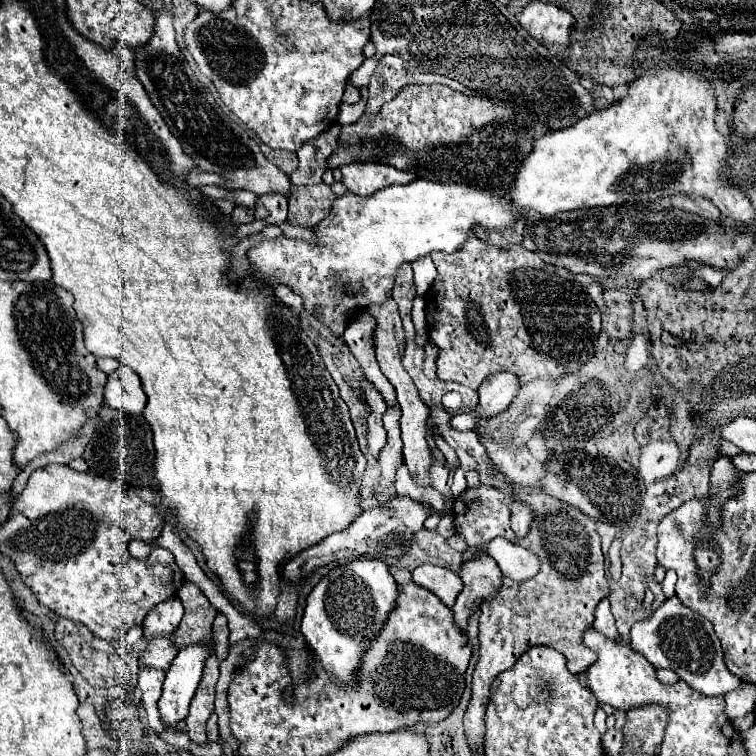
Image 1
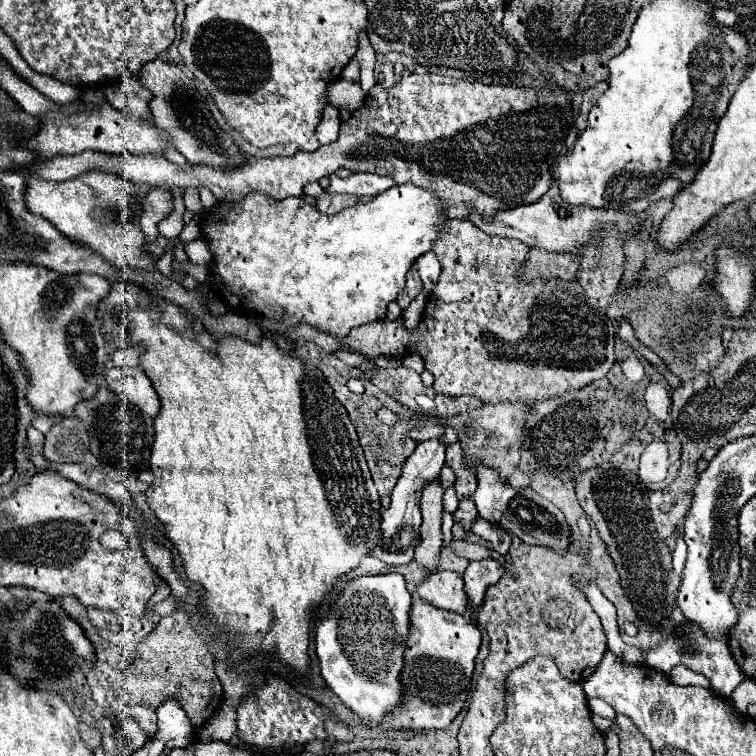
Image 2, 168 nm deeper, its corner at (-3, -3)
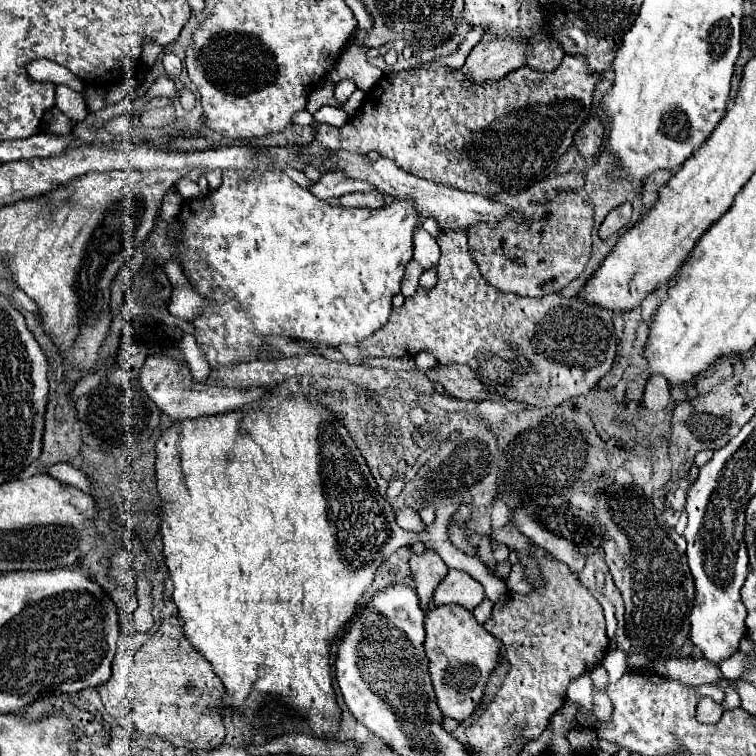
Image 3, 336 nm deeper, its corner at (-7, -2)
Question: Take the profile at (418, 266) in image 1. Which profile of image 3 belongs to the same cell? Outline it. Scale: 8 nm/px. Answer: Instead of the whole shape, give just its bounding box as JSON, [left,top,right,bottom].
[414,227,440,269]

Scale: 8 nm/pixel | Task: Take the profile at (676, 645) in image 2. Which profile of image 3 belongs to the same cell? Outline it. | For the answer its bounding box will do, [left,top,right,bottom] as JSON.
[718,651,750,681]

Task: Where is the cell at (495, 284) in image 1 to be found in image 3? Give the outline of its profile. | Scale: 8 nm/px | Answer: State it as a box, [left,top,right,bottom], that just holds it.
[340,229,616,407]

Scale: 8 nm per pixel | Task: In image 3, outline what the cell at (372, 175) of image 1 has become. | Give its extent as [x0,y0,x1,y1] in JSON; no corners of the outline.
[310,171,376,199]

